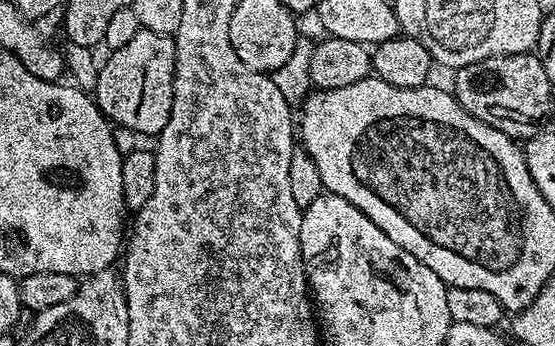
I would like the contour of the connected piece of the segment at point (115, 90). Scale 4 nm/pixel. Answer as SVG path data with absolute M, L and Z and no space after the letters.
M139 28L125 47L113 50L109 56L106 62L101 62L99 81L92 92L103 118L139 135L161 133L170 118L174 98L176 47L173 36Z

